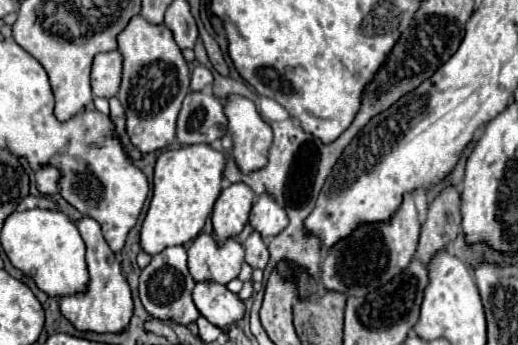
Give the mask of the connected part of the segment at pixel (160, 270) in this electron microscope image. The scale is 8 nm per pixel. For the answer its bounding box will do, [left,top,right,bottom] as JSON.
[139,246,199,324]

